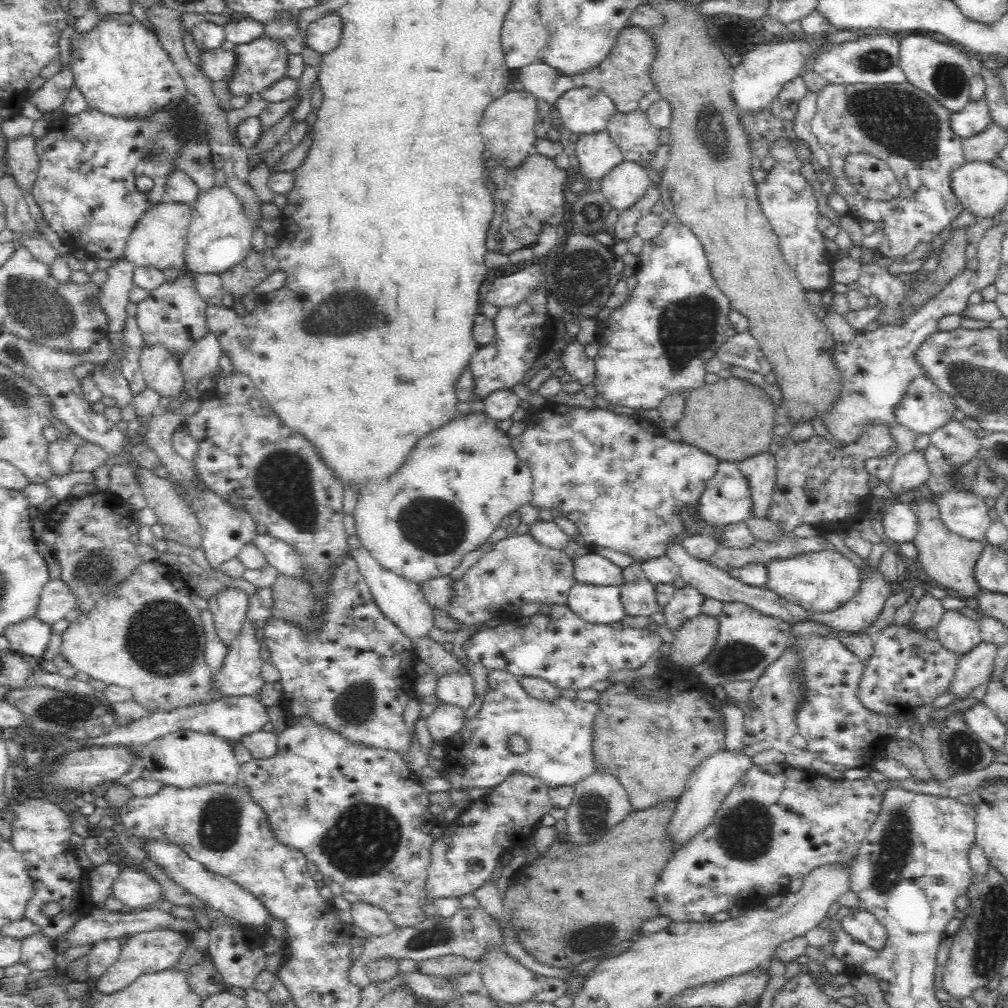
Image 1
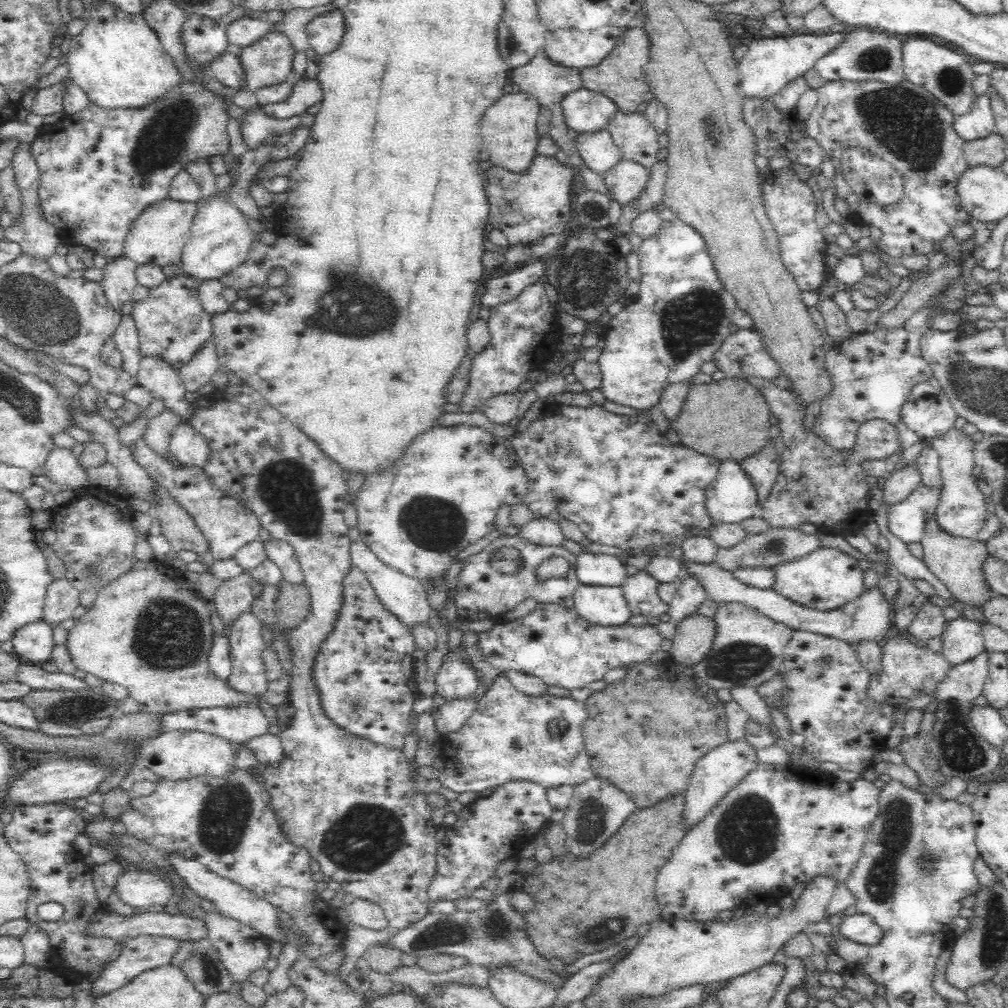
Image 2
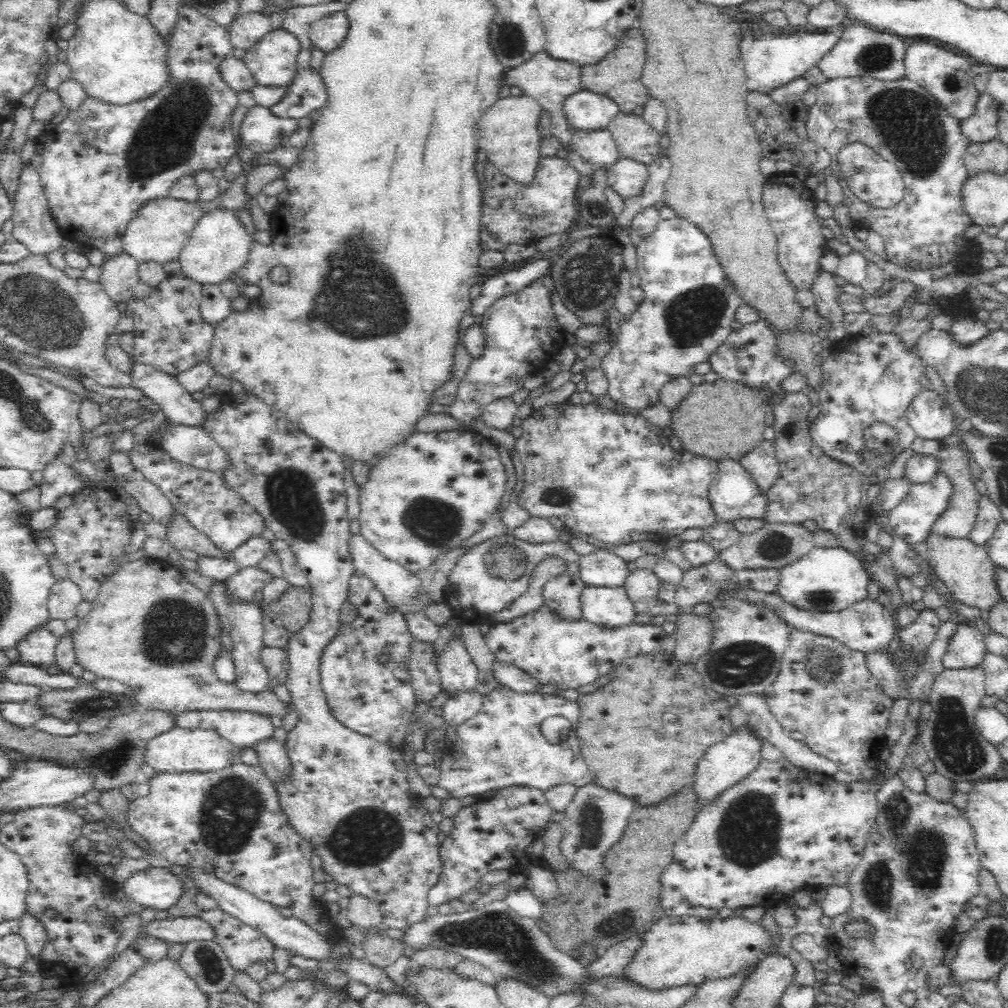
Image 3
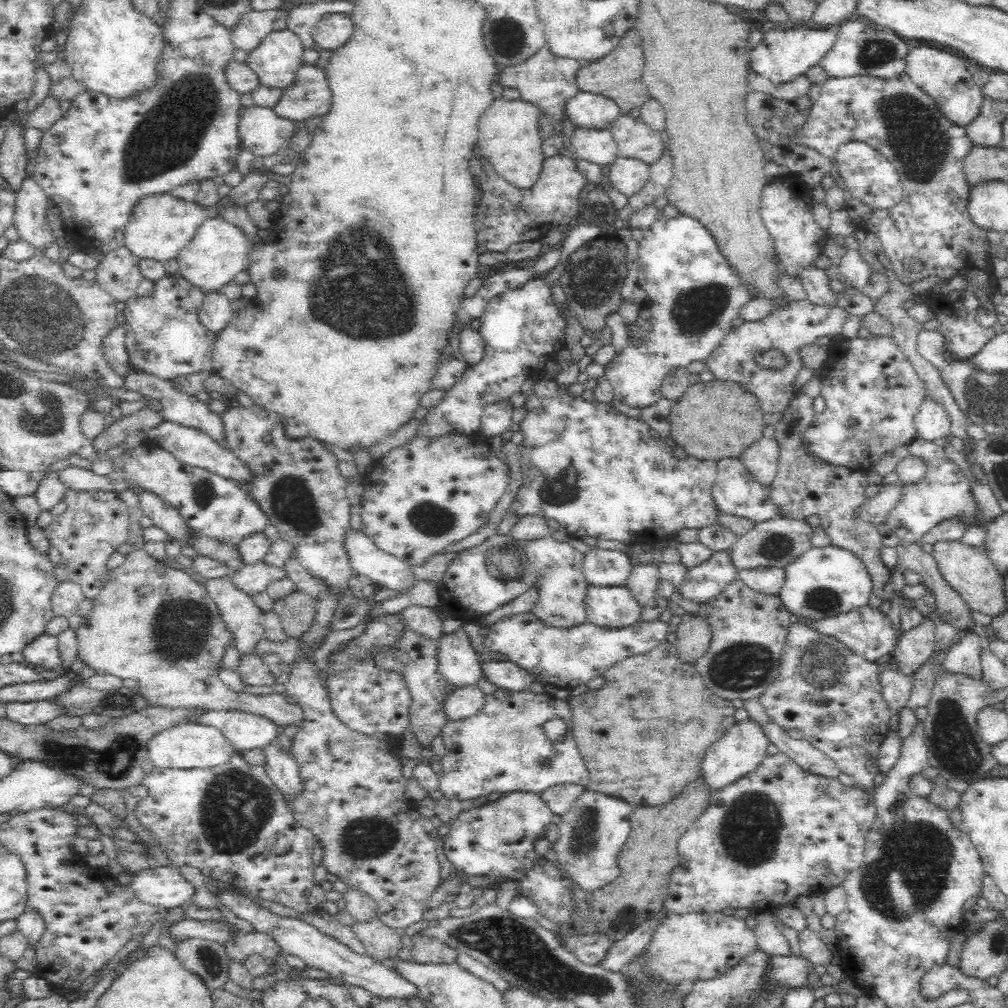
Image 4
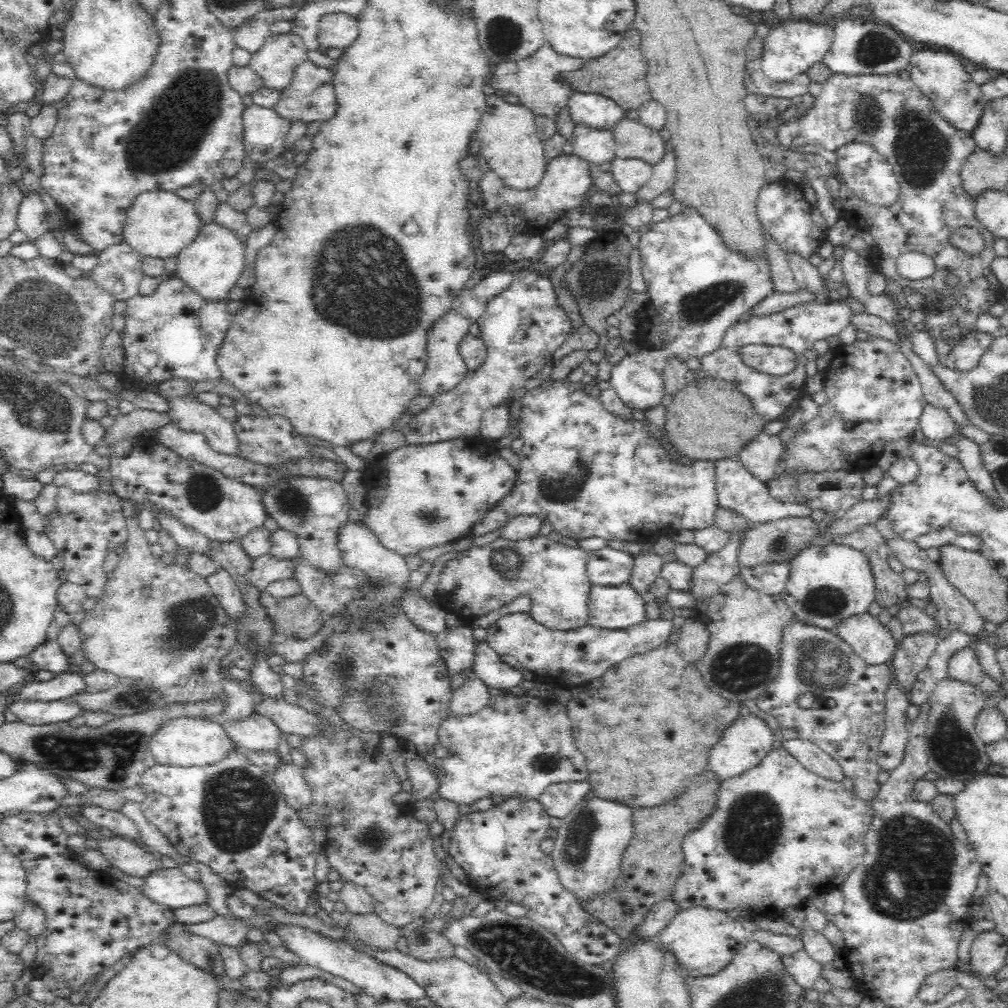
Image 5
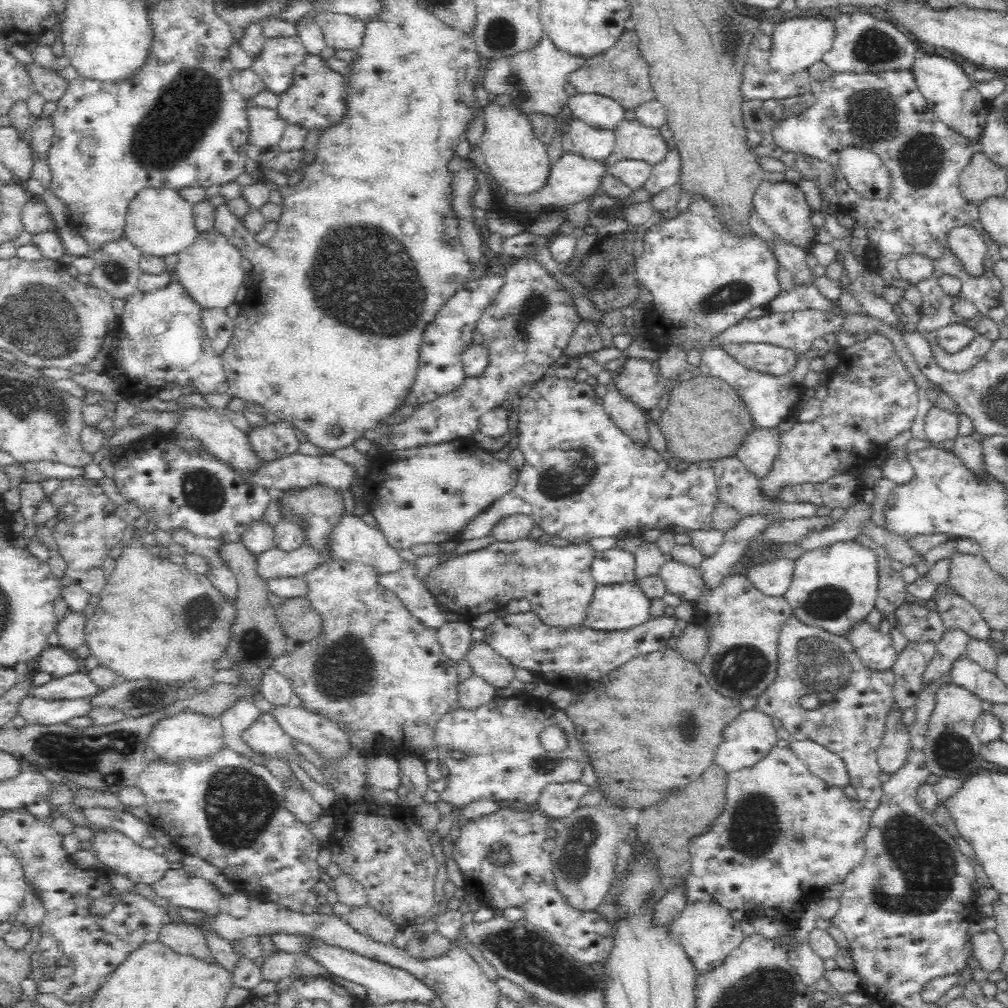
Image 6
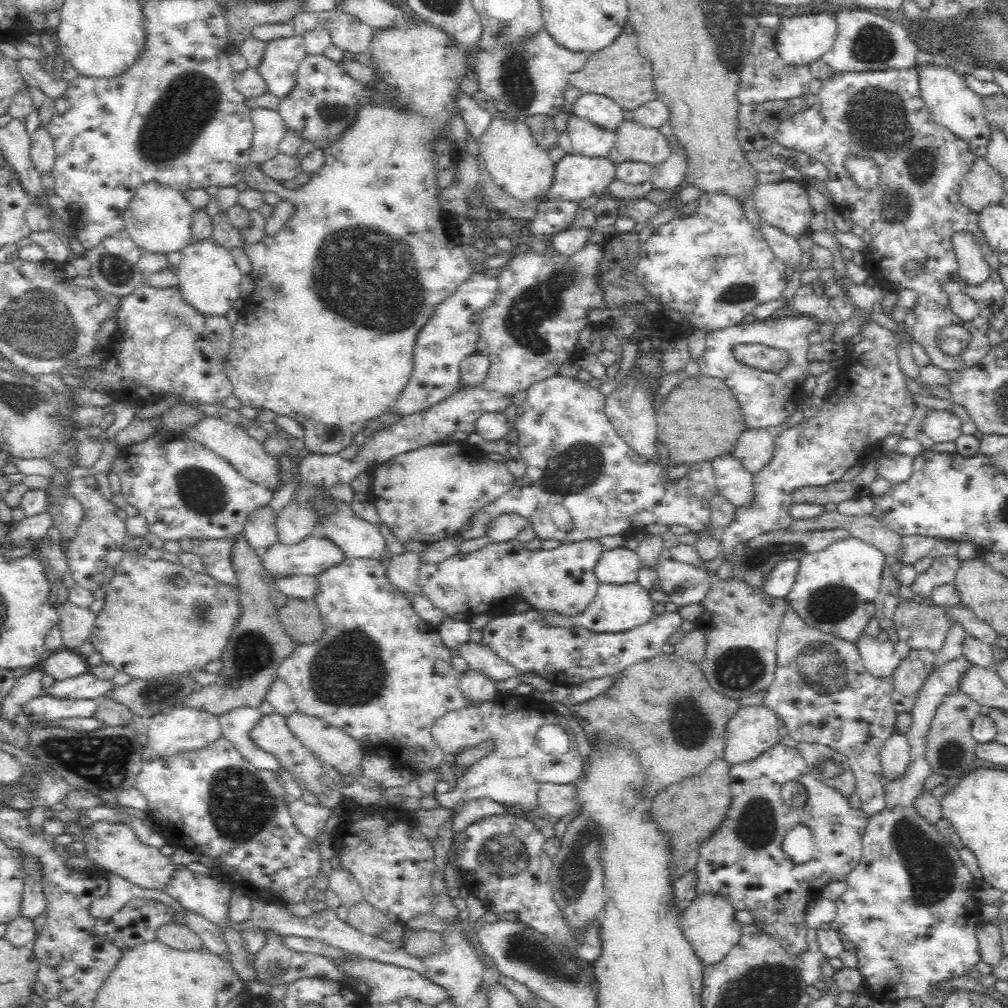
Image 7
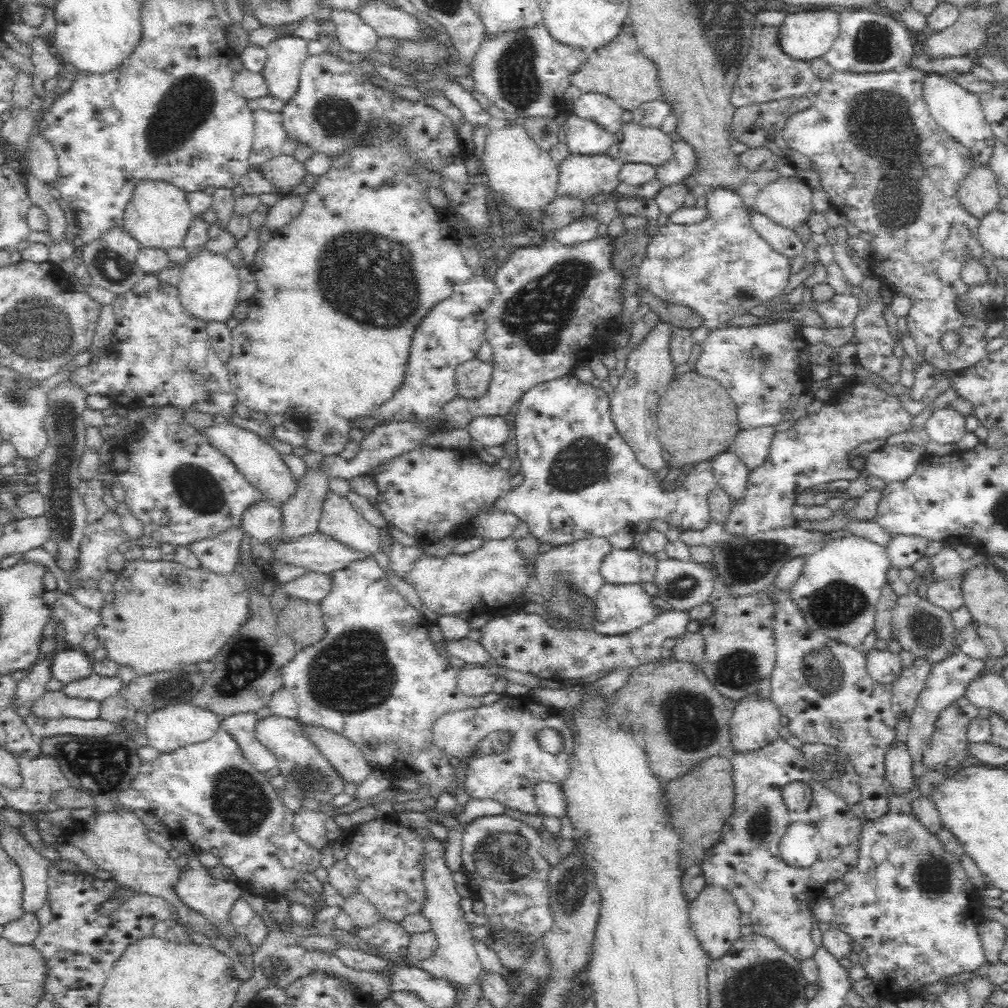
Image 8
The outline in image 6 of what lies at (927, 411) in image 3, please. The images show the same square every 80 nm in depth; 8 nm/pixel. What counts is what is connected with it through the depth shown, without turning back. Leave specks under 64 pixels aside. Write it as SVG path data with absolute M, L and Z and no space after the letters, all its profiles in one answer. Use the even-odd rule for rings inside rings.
M932 407L925 416L925 433L932 443L952 440L958 436L960 416L948 410Z

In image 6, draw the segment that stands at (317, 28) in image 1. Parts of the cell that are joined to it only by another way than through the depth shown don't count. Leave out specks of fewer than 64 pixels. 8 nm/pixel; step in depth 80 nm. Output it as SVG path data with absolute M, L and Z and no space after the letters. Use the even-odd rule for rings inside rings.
M318 12L312 20L320 26L324 40L333 49L356 51L364 42L366 23L349 14Z

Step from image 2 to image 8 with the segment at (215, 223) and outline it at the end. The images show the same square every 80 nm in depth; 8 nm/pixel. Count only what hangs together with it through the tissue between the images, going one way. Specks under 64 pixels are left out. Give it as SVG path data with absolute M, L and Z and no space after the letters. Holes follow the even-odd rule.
M203 248L196 250L190 254L179 279L177 290L184 313L206 325L228 322L240 302L240 280L238 269L225 255L212 254Z

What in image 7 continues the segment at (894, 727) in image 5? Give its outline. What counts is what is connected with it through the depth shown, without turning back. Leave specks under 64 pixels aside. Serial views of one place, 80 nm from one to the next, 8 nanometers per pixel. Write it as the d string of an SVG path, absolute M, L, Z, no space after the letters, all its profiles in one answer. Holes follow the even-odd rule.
M895 731L895 734L885 743L880 756L881 771L883 772L884 777L890 781L896 781L898 778L904 777L911 762L911 749L908 745L906 736L904 734L899 735L897 731Z

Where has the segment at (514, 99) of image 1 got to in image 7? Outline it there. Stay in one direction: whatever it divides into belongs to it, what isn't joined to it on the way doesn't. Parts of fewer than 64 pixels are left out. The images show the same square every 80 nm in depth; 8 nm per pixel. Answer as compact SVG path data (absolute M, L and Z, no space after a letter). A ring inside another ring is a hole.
M495 119L477 139L479 154L482 155L490 180L502 188L506 194L520 202L542 202L554 180L556 163L550 158L547 149L538 146L530 129L522 119L516 121Z

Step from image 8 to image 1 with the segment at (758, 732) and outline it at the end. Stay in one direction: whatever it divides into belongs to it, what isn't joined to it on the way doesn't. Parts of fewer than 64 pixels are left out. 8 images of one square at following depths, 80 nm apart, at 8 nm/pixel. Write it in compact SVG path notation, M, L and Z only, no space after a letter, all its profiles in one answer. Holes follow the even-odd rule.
M744 746L740 750L728 750L724 747L698 764L697 768L690 774L686 788L679 798L677 814L668 828L668 831L672 831L672 835L674 835L676 848L694 833L710 824L710 820L718 812L718 808L726 795L735 788L752 766L754 766L752 757L745 752Z

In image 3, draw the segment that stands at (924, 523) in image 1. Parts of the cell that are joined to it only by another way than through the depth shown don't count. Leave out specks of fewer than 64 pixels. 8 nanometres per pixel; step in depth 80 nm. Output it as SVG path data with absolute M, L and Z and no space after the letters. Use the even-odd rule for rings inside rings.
M929 534L925 542L928 547L928 561L934 573L954 598L966 606L978 608L983 615L1002 602L1003 598L998 590L998 577L996 577L997 566L988 556L986 546L977 546L967 539L950 539L935 534Z

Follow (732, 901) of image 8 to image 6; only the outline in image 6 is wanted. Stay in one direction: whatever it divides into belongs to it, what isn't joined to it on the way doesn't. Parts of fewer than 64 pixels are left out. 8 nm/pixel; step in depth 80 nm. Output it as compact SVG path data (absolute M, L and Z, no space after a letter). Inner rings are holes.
M716 901L688 903L684 912L670 922L670 931L684 945L686 953L690 955L700 973L722 964L727 954L730 954L744 938L740 922L736 922L730 915L730 910Z

